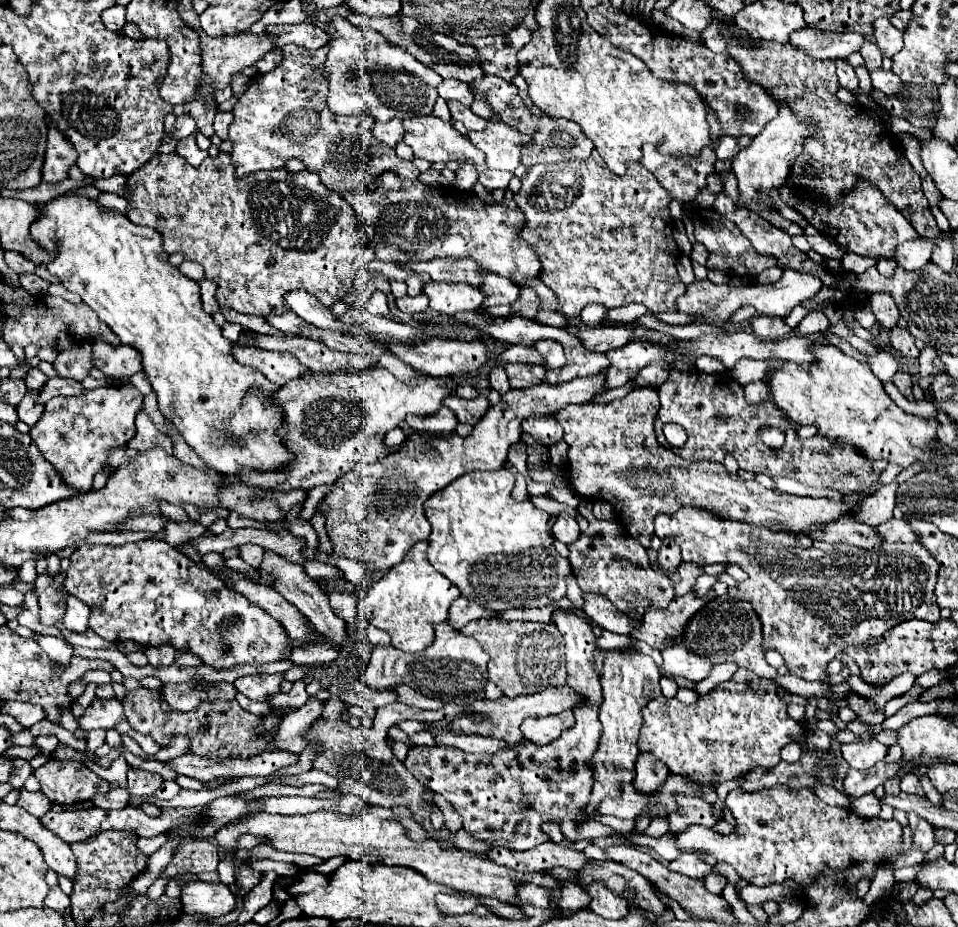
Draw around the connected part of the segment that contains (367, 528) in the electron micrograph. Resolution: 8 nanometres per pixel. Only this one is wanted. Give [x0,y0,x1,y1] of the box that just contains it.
[322,376,606,572]

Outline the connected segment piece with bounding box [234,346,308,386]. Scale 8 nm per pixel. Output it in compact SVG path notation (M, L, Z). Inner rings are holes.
M234 346L234 358L240 364L254 366L258 372L262 372L270 382L278 386L284 386L292 378L298 378L308 372L304 364L300 364L292 354L286 354L286 352L284 354L270 352L270 350L252 348L252 346L242 350L242 346Z

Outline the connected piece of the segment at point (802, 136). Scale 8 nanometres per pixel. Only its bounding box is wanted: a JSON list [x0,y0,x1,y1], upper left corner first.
[732,102,820,228]

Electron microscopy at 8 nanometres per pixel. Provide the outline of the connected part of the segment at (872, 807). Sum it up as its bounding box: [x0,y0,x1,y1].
[850,794,881,818]

